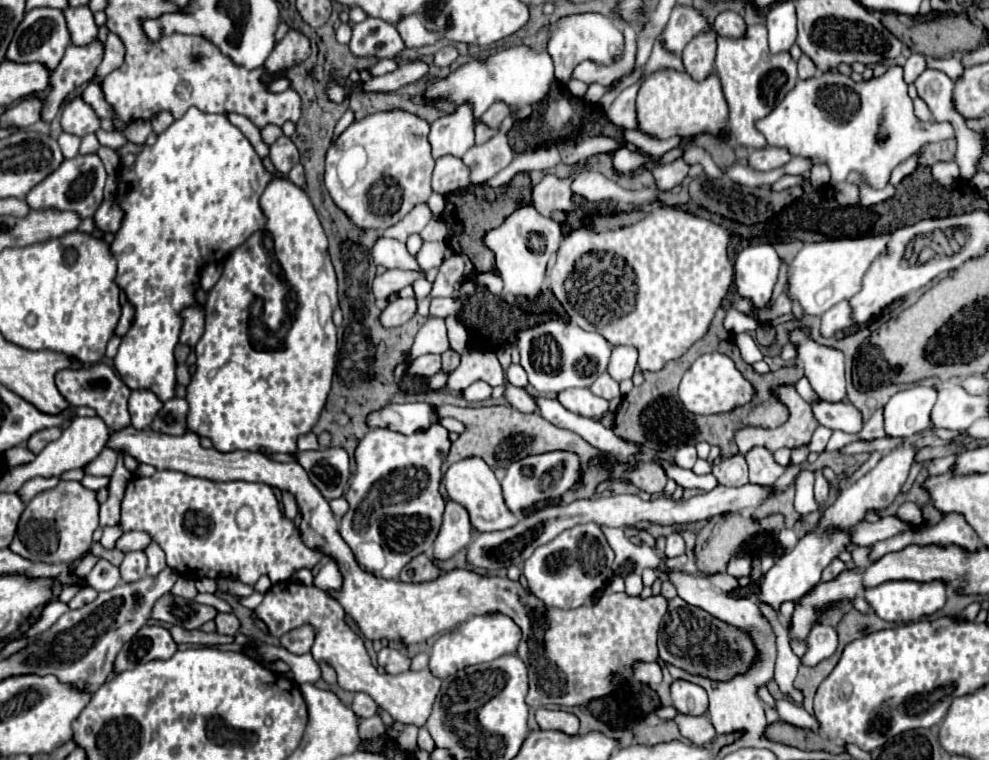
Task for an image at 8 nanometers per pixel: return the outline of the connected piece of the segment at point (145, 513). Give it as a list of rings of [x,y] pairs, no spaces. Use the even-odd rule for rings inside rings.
[[[161,470],[149,478],[133,478],[121,506],[121,528],[147,532],[165,552],[169,568],[187,578],[233,578],[253,586],[259,576],[267,574],[271,584],[277,584],[289,580],[299,568],[311,570],[321,560],[321,552],[307,548],[299,538],[299,528],[283,516],[273,490],[253,482],[213,482],[173,470]],[[243,506],[253,510],[253,524],[249,528],[241,528],[235,520],[237,510]]]

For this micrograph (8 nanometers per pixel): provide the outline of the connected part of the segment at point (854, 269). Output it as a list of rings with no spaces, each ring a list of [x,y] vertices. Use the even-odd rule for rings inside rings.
[[[865,236],[865,238],[841,238],[805,244],[793,262],[787,264],[787,284],[785,290],[791,300],[813,316],[821,316],[831,306],[841,300],[849,300],[859,288],[861,278],[871,266],[871,262],[885,250],[889,236]]]

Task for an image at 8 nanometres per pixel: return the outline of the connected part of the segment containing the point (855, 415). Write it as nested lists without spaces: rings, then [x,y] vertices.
[[[819,402],[813,404],[815,418],[831,428],[831,430],[843,430],[847,434],[859,434],[863,428],[863,416],[853,404],[829,404],[829,402]]]

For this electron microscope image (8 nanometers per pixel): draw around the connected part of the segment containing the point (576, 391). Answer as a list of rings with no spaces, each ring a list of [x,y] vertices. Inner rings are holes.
[[[571,388],[571,390],[561,392],[559,402],[567,410],[571,410],[579,416],[587,416],[587,418],[599,416],[609,410],[609,402],[605,398],[599,398],[591,390],[583,390],[583,388]]]

